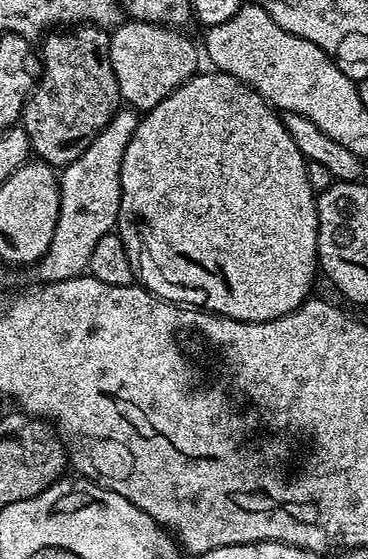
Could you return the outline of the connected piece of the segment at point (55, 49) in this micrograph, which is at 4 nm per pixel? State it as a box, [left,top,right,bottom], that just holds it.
[21,24,121,166]

